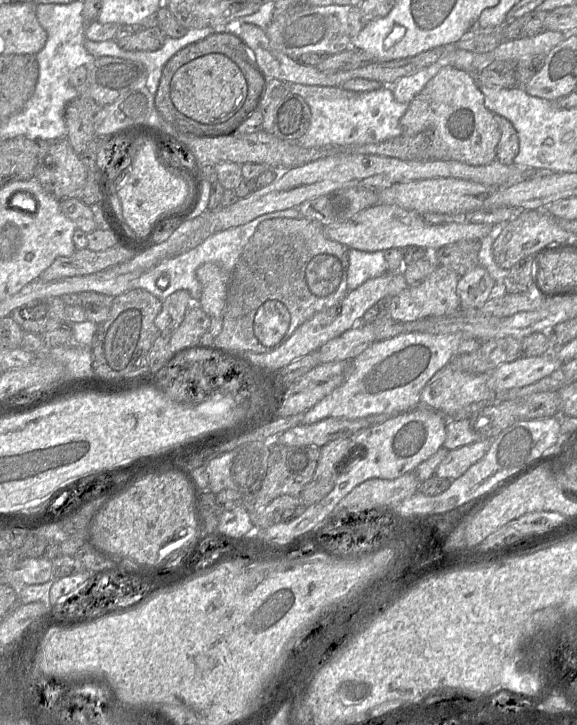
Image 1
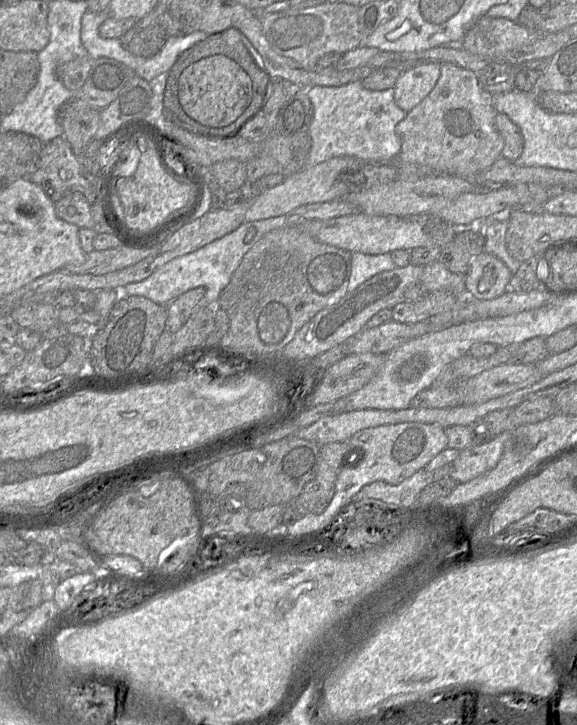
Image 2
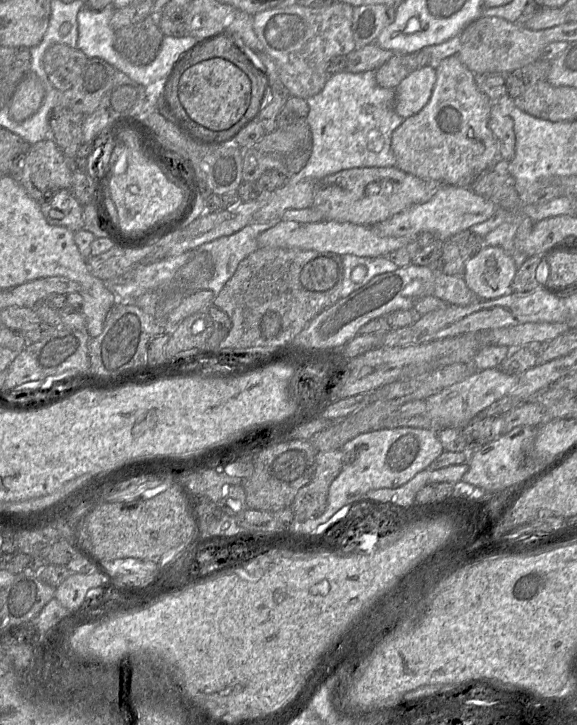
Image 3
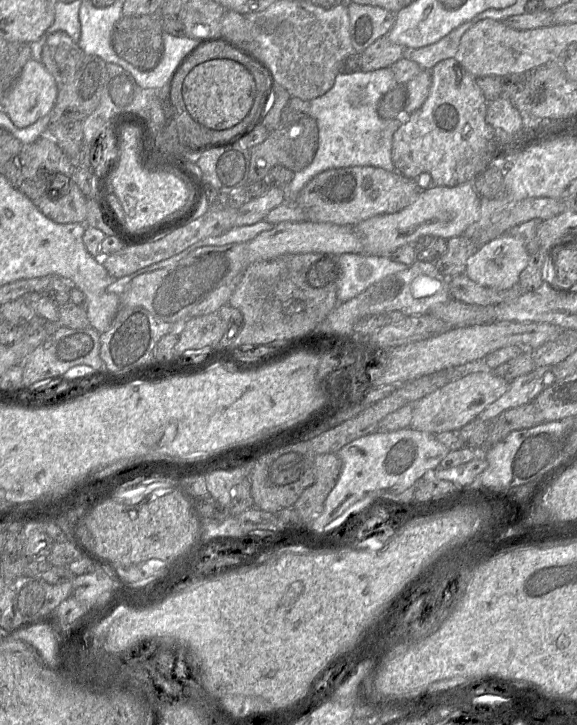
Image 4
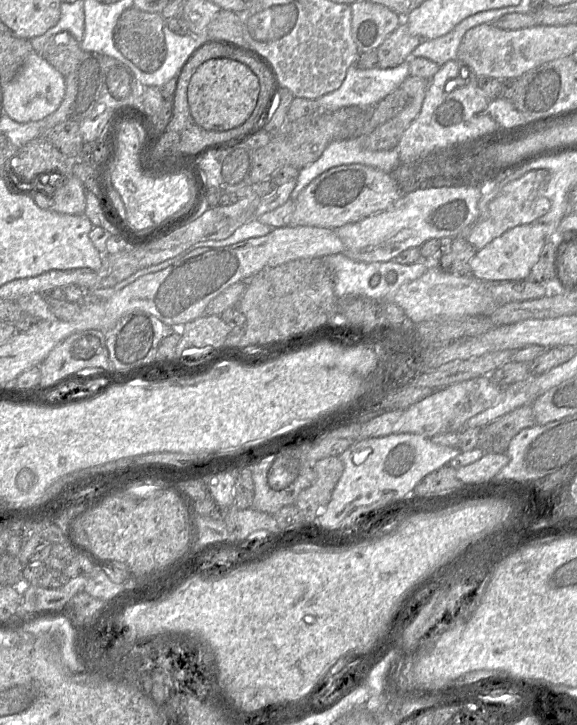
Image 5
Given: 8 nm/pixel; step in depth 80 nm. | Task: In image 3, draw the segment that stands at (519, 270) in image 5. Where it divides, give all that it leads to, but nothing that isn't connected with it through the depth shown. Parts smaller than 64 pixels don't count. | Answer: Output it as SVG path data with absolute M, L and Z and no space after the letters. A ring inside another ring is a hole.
M486 246L465 264L463 277L468 288L480 300L512 293L517 263L503 248Z

